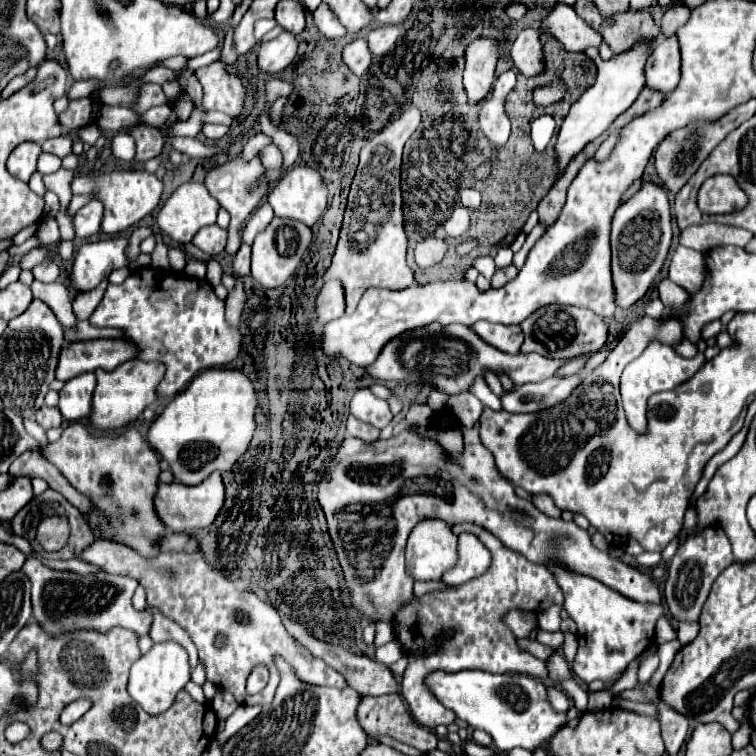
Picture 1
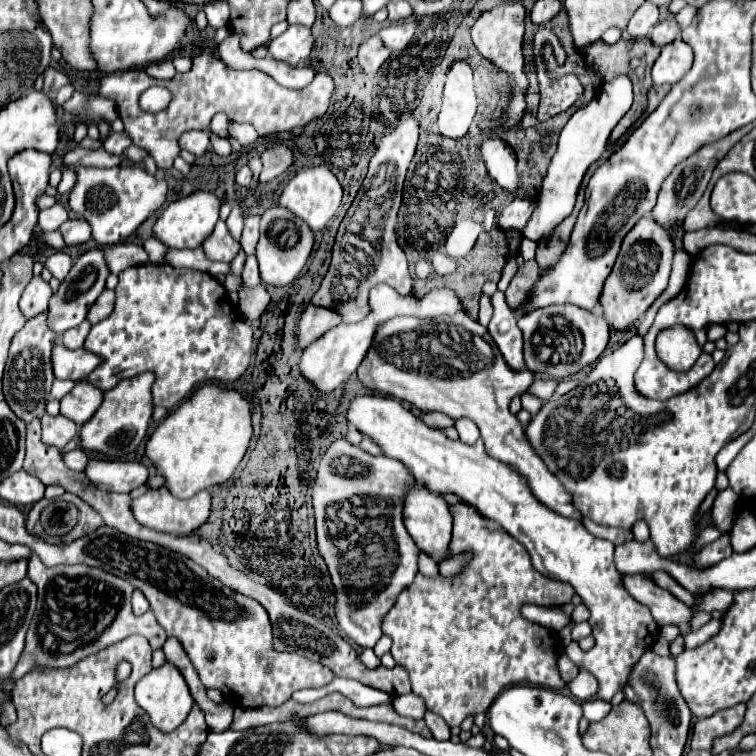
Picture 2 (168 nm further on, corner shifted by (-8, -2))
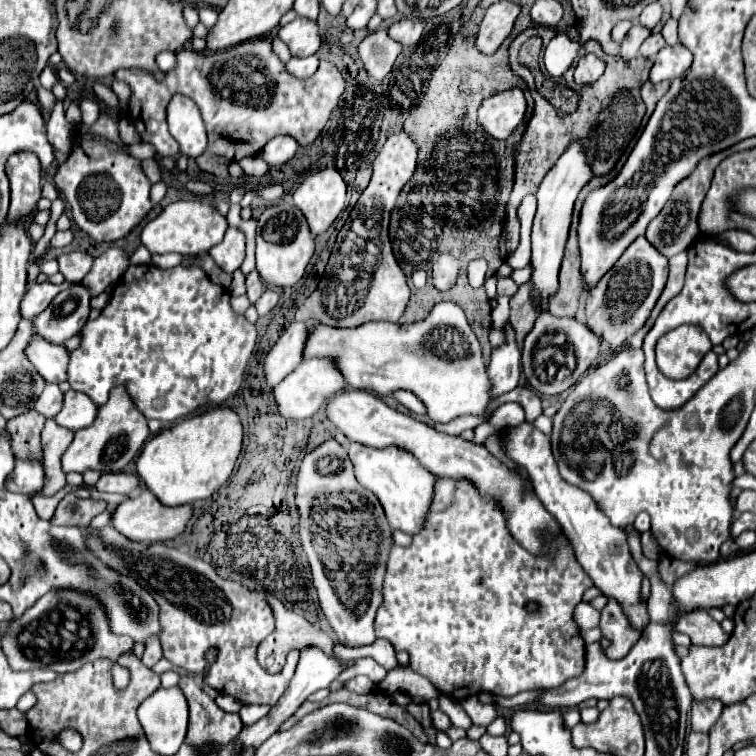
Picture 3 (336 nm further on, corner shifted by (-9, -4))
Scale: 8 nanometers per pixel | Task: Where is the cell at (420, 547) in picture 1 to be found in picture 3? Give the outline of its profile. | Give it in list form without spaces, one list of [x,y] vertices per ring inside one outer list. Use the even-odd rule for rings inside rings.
[[[352,442],[348,446],[348,454],[354,462],[358,482],[378,496],[390,526],[406,534],[416,534],[422,530],[422,522],[426,522],[426,514],[430,512],[430,502],[434,496],[434,476],[428,474],[412,454],[394,446],[378,450]]]

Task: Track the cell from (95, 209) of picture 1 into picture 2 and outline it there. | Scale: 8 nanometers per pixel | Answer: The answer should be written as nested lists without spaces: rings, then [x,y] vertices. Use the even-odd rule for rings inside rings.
[[[67,220],[59,226],[59,232],[63,234],[65,246],[77,246],[91,240],[89,224],[85,224],[85,220]]]

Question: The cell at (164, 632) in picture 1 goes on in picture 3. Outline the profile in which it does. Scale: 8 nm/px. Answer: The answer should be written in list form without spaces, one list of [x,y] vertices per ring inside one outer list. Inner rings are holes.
[[[180,676],[178,684],[190,706],[190,726],[186,742],[192,746],[228,744],[242,732],[242,720],[236,712],[224,712],[190,676]]]

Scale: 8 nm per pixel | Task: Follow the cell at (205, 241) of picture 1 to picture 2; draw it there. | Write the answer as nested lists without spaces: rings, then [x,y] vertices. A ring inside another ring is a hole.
[[[219,220],[217,226],[215,226],[215,230],[213,230],[213,234],[209,236],[209,240],[205,240],[203,250],[205,250],[205,254],[207,254],[209,260],[219,260],[219,262],[227,262],[229,264],[237,256],[237,252],[241,250],[241,246],[229,234],[225,222]]]

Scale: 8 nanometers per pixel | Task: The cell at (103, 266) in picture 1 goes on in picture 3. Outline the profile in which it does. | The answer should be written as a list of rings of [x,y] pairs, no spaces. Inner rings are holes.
[[[72,284],[62,290],[50,306],[34,318],[36,332],[54,344],[64,344],[82,330],[90,314],[90,290],[84,284]]]

